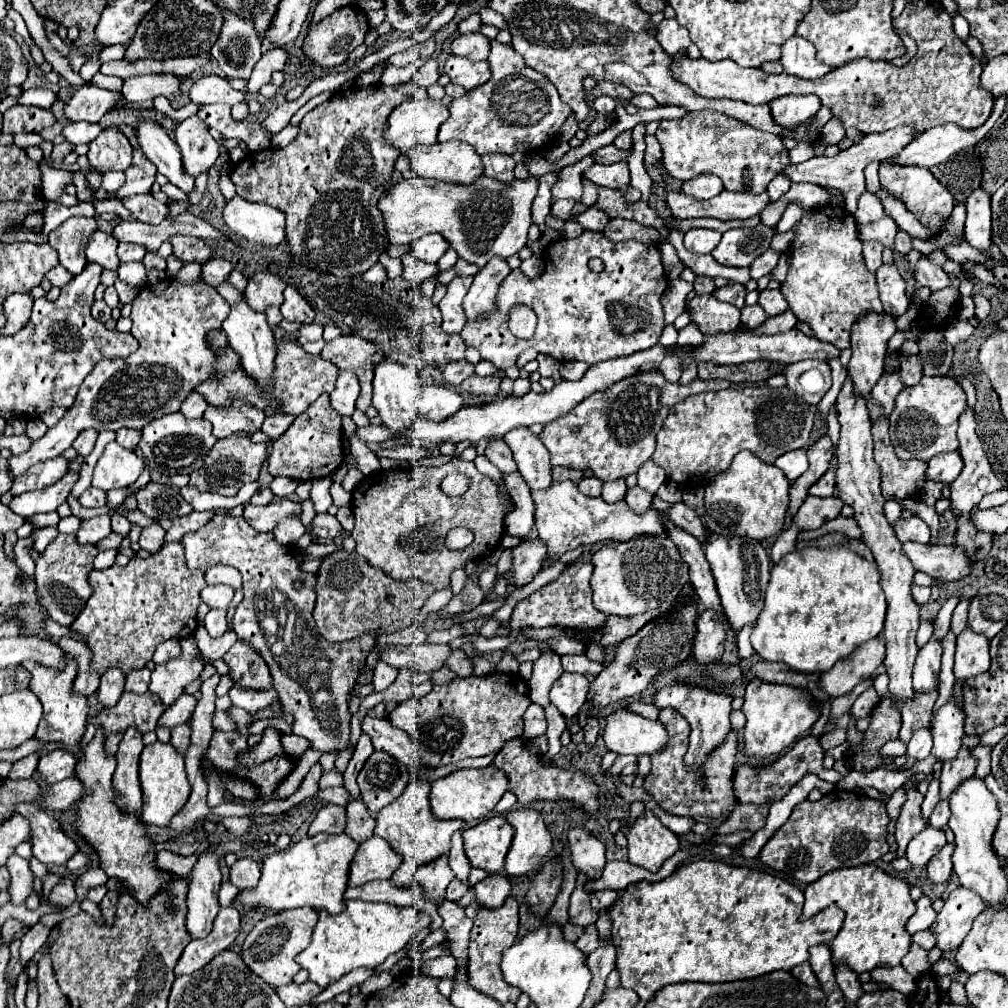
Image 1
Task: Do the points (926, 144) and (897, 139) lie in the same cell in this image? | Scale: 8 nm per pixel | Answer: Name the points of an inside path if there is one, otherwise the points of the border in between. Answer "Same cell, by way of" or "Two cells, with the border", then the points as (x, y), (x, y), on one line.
Two cells, with the border (889, 161), (889, 159), (895, 153), (901, 152), (901, 149), (904, 149), (905, 145), (908, 145), (911, 141), (913, 141), (915, 137)

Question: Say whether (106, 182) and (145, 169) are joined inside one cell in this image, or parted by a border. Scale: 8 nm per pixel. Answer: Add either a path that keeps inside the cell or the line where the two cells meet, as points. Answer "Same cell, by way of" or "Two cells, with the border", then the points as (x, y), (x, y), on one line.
Two cells, with the border (116, 196), (117, 191), (125, 184), (125, 172)

